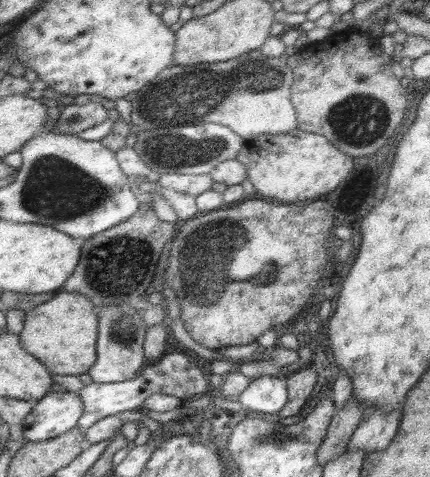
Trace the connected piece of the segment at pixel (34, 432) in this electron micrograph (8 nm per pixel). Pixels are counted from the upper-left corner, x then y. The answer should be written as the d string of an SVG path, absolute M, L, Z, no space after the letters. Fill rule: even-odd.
M49 391L34 402L23 421L24 442L55 438L76 426L83 412L77 393Z

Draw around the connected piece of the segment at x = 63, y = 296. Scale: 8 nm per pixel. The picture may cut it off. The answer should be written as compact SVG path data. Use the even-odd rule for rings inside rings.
M59 290L49 300L26 310L24 316L23 329L18 337L25 352L34 356L49 373L78 376L88 372L96 359L97 316L93 312L93 304L85 296Z

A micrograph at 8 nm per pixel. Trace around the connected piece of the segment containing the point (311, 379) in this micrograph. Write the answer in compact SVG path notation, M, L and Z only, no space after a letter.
M311 367L299 369L295 373L288 374L286 377L287 400L277 413L277 416L297 415L299 408L305 404L307 396L311 394L315 386L316 370Z

